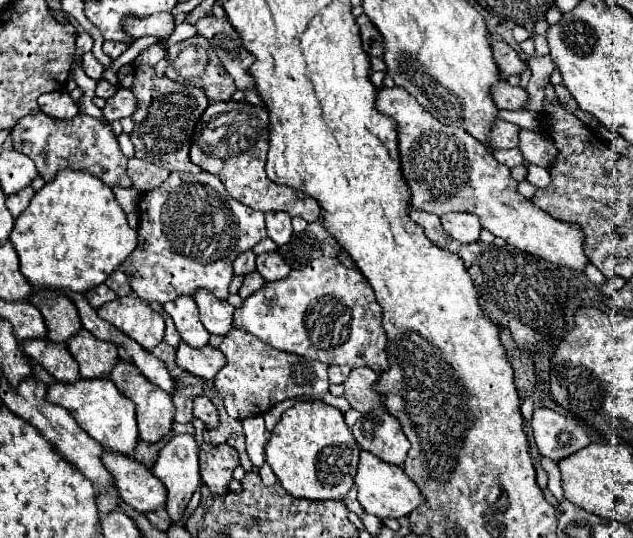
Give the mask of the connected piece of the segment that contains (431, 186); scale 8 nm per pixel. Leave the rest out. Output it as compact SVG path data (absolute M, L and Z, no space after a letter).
M398 85L378 89L376 109L392 117L398 125L398 151L402 175L410 189L410 207L436 215L444 215L446 211L474 213L484 229L506 239L510 245L556 265L568 265L576 271L584 269L588 259L582 251L584 233L580 227L554 219L522 197L518 193L518 181L510 175L510 169L498 163L492 151L488 151L470 133L442 125Z

